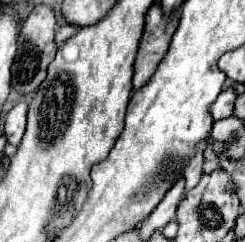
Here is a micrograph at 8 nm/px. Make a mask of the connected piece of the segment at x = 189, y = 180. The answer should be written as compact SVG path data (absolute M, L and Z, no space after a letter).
M208 139L202 141L202 145L200 145L200 149L198 149L198 157L194 157L194 161L190 161L190 165L188 165L186 171L184 171L184 181L186 181L184 195L186 195L186 193L200 181L200 177L202 177L202 151L204 151L206 145L208 145Z

